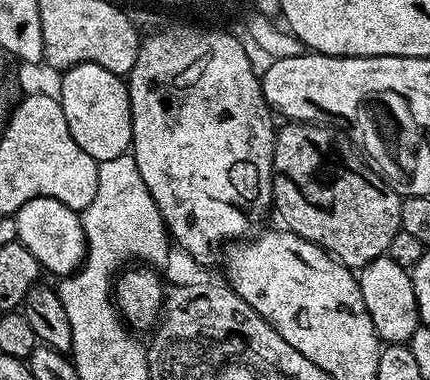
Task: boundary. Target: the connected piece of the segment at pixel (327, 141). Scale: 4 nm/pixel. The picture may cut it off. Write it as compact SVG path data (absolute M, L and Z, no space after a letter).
M288 121L276 132L274 161L272 162L272 198L275 210L280 210L287 230L301 235L311 243L323 247L329 255L346 267L359 269L381 258L384 251L401 234L400 205L402 196L384 182L367 162L360 160L361 152L352 148L347 134L318 123Z

